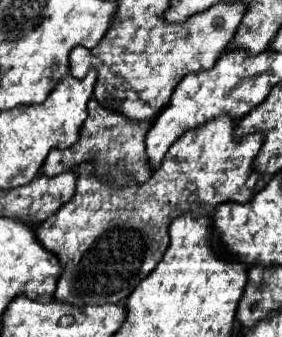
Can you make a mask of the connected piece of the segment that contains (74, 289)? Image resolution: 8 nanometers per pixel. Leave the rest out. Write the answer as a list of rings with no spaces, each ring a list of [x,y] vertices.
[[[219,116],[197,130],[189,130],[183,134],[165,154],[165,160],[157,172],[145,182],[145,184],[133,184],[125,188],[117,188],[105,182],[99,182],[97,176],[93,176],[91,164],[81,164],[75,168],[77,172],[77,190],[75,196],[59,208],[57,214],[47,218],[43,224],[37,226],[35,234],[39,244],[53,252],[63,272],[57,280],[55,300],[67,302],[71,306],[89,306],[89,304],[123,304],[127,296],[135,290],[135,286],[147,278],[155,270],[155,266],[161,262],[167,246],[169,246],[169,224],[189,212],[193,216],[205,216],[207,208],[201,202],[215,202],[215,206],[223,202],[249,202],[253,192],[247,188],[247,176],[251,174],[253,160],[261,148],[261,134],[249,134],[239,144],[233,140],[235,122],[227,116]]]

